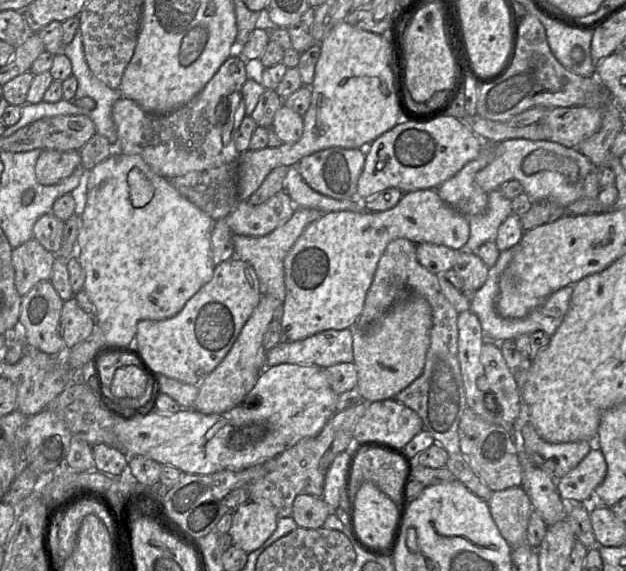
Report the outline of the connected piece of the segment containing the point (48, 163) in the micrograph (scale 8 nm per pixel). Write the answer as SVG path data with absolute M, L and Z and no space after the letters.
M42 150L35 165L37 181L45 186L56 185L68 178L81 164L77 150Z

